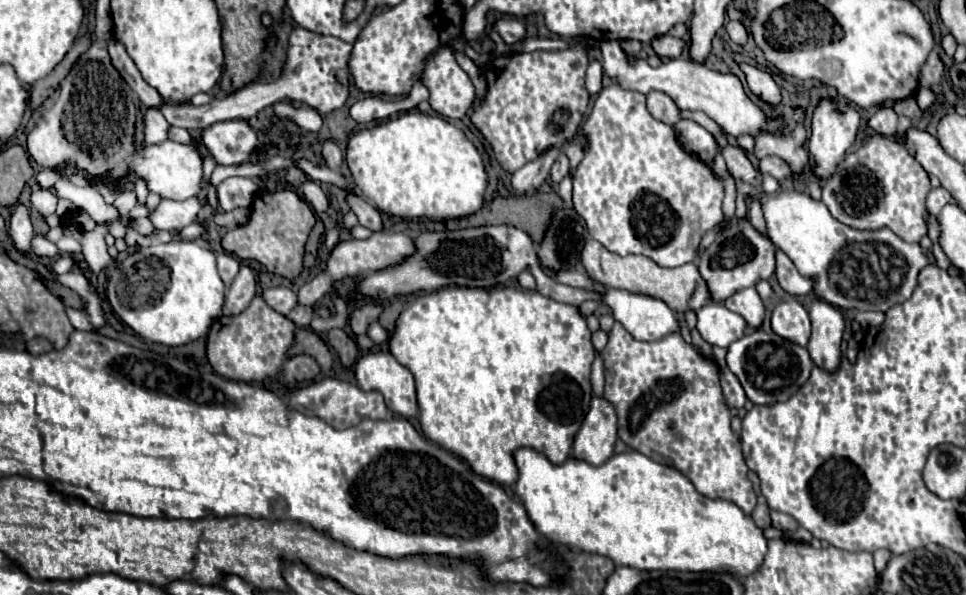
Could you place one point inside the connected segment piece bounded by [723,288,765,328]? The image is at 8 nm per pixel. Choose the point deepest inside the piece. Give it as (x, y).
(747, 303)

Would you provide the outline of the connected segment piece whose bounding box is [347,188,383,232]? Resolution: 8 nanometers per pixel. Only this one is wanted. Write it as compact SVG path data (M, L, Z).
M353 188L347 190L347 204L355 212L361 226L369 228L371 232L383 232L383 222L381 222L379 212L369 202L365 202L365 198L357 194L357 190Z

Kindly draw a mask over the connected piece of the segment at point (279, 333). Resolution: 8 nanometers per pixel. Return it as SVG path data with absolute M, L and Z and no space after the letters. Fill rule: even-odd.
M257 296L251 302L251 306L239 316L221 316L213 322L207 336L207 360L217 374L237 382L253 384L265 378L281 376L285 384L295 386L297 382L301 382L301 378L315 380L321 374L321 370L313 358L309 356L293 358L293 360L285 358L285 350L293 342L293 330L295 324L289 318L275 312L271 306L265 304L261 296ZM251 326L261 326L261 338L251 336L253 332Z

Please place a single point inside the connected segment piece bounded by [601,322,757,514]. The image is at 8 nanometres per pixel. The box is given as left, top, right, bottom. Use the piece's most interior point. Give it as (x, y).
(667, 397)

